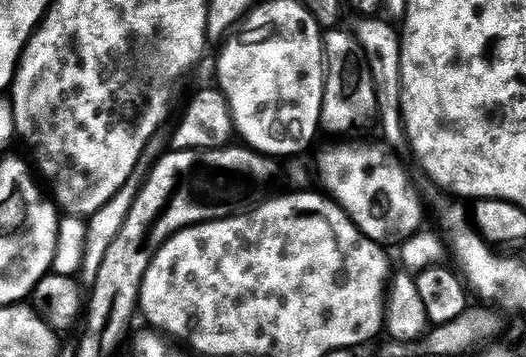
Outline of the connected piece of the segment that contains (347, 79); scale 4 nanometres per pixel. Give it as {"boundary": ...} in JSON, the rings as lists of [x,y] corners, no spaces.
{"boundary":[[[344,28],[330,29],[324,34],[327,68],[325,70],[325,94],[321,108],[321,129],[334,133],[341,139],[344,133],[365,129],[374,124],[377,117],[377,96],[371,67],[363,47],[352,32],[344,33]]]}

